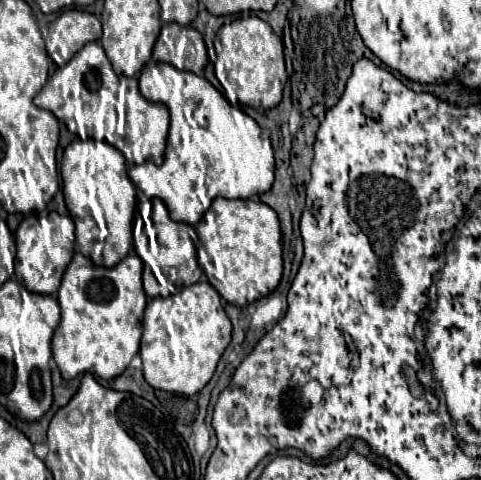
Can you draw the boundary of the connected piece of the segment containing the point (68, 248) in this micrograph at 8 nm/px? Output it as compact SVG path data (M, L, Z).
M54 212L54 220L46 216L32 214L24 218L16 230L16 278L30 292L38 294L56 294L60 288L62 274L74 254L74 222L70 216L60 216Z

